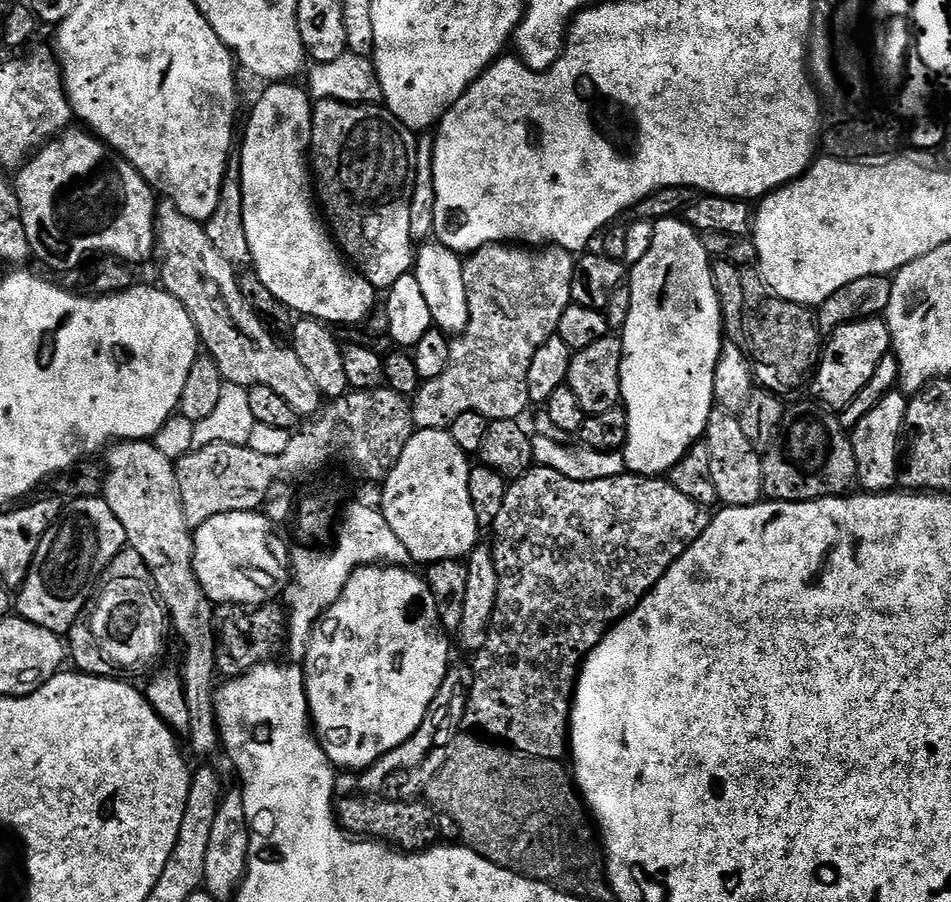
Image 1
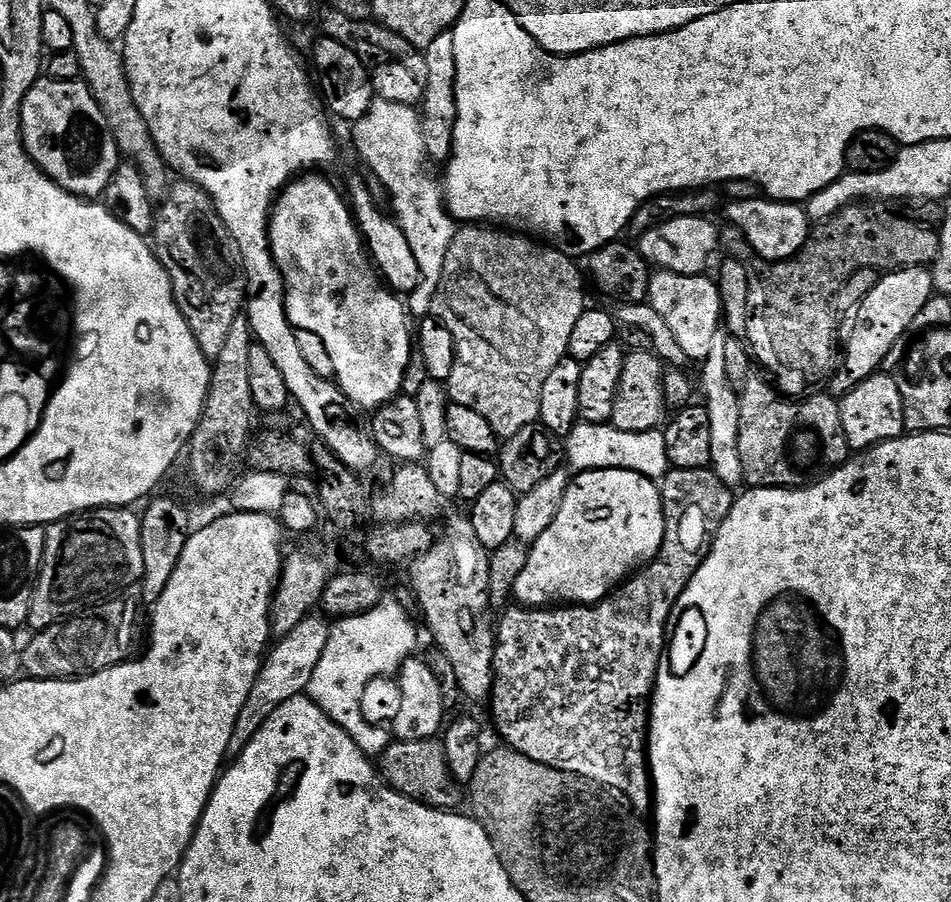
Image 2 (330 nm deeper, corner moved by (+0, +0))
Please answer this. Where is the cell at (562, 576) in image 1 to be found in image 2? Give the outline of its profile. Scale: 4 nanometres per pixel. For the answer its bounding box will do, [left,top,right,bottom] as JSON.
[490,467,734,814]

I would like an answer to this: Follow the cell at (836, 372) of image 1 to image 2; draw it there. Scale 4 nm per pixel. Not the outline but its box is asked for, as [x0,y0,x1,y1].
[830,267,934,394]

